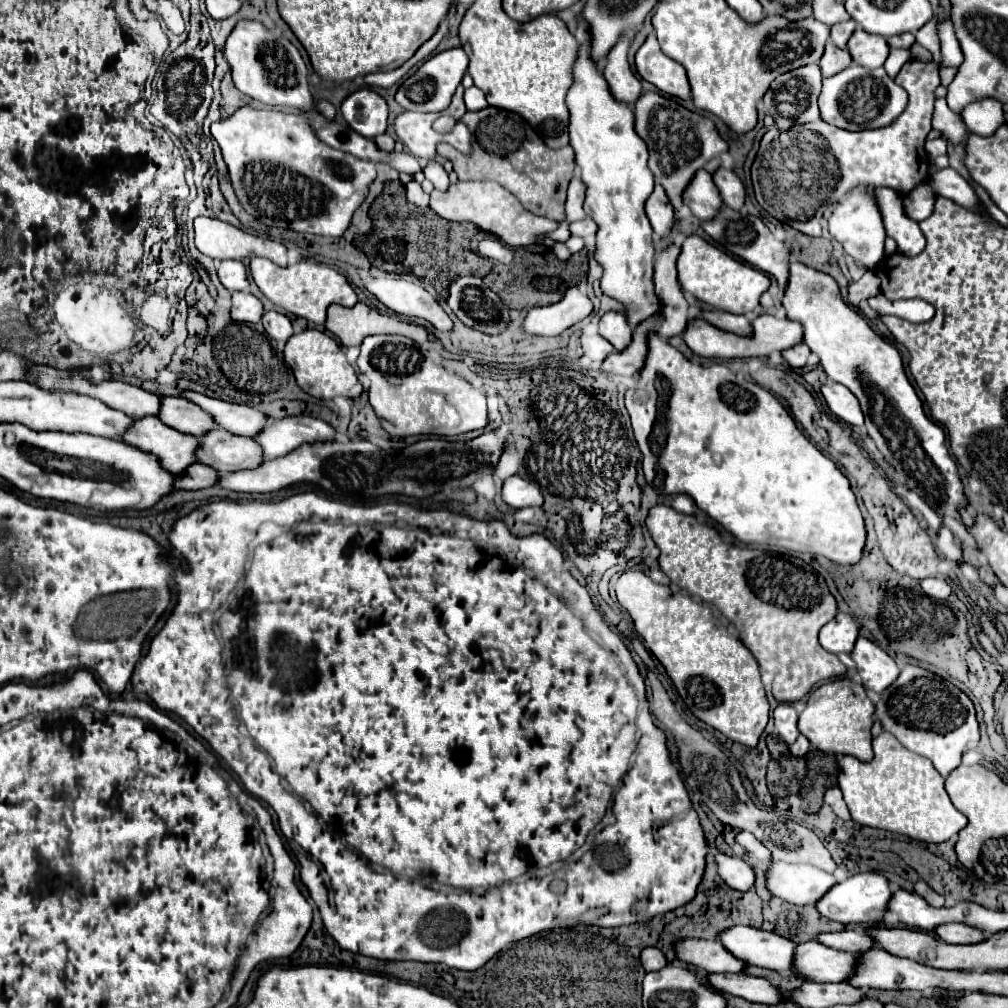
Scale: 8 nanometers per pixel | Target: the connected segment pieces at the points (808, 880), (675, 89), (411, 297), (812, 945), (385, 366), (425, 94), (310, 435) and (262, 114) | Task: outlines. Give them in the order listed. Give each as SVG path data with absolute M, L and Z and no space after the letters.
M770 861L766 869L766 885L774 897L794 905L814 905L836 879L812 865L790 865L784 861Z
M654 33L648 35L646 43L636 53L636 71L658 91L678 99L690 99L690 85L684 67L660 51Z
M390 277L370 279L364 283L364 287L388 309L406 317L426 319L440 331L452 331L452 321L446 317L444 309L424 287Z
M818 941L796 945L796 973L816 983L840 983L854 973L856 955L830 949Z
M370 335L360 345L358 367L370 379L370 405L390 435L454 437L468 431L462 427L462 420L472 420L474 429L482 429L488 423L484 393L424 357L408 337Z
M454 47L448 51L436 53L434 57L424 61L420 69L400 85L396 93L396 101L406 111L444 111L450 105L450 99L456 87L460 85L466 69L468 69L468 55L462 47Z
M284 417L268 427L256 437L268 459L284 457L304 443L326 443L336 441L336 429L314 417Z
M240 107L226 119L212 123L212 135L218 141L224 161L230 171L232 187L240 205L256 217L260 223L270 227L282 227L302 233L340 237L368 195L368 185L376 179L376 165L364 159L356 159L344 151L336 151L316 139L308 119L302 113L284 113L274 109L252 109Z

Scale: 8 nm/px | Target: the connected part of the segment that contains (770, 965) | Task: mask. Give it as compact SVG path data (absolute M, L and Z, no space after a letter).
M740 925L722 931L718 941L732 955L736 955L736 959L748 965L758 965L774 971L792 971L794 943L772 931Z

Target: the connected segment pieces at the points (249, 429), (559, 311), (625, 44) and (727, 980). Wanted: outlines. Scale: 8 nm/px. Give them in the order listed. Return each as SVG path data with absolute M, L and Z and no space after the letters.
M184 391L182 397L198 403L204 411L208 411L214 417L218 427L232 431L234 435L256 437L270 421L270 417L266 413L262 413L250 405L228 403L228 401L212 399L212 397L206 397L202 393L194 393L194 391Z
M576 285L570 287L564 299L560 299L558 303L530 309L524 327L532 335L552 337L552 335L560 335L568 327L586 319L590 313L592 313L592 301L584 293L584 289Z
M626 35L606 57L606 65L604 65L604 79L608 81L610 93L628 105L634 105L636 99L640 99L642 95L642 85L638 81L638 77L632 73L626 53L630 47L630 37Z
M710 973L708 983L712 989L728 995L742 997L752 1003L766 1003L766 1005L776 1005L782 1001L782 991L774 985L770 985L766 979L760 977L750 977L744 973L732 973L732 975L722 975L722 973Z

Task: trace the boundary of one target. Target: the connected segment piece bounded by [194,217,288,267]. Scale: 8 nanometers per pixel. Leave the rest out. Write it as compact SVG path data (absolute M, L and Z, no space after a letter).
M196 217L194 219L194 229L196 229L196 239L194 241L196 241L198 251L212 257L212 259L238 259L238 261L242 261L246 257L266 257L280 267L284 267L288 263L286 247L282 243L250 235L250 233L246 233L246 231L226 223L226 221L212 219L212 217Z

